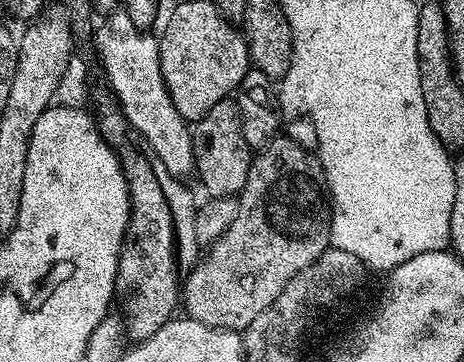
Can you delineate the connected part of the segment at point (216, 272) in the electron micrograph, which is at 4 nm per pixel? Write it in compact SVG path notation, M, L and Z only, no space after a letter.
M285 135L275 137L273 141L269 141L262 149L257 150L256 156L250 162L248 179L244 183L241 193L237 194L236 200L238 202L238 210L236 211L236 219L232 219L232 227L228 227L228 231L224 231L224 235L220 235L220 239L205 250L206 258L187 277L185 274L184 284L180 289L180 301L184 306L185 316L196 319L208 327L244 331L250 326L252 319L256 319L260 315L260 311L267 309L280 295L280 291L284 291L284 287L288 287L288 283L297 273L303 273L313 261L320 259L320 255L324 255L326 249L331 248L330 218L332 216L332 202L326 188L326 172L322 166L322 161L318 158L317 152L310 150L309 153L300 142L293 141L292 138L285 137Z

